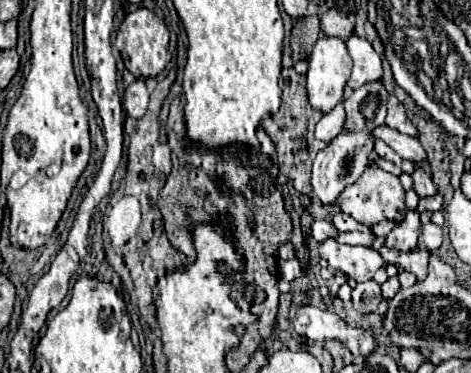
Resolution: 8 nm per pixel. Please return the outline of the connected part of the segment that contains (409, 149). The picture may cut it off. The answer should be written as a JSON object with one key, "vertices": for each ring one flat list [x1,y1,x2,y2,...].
{"vertices":[[389,126,373,128,373,130,369,130,369,136,375,138,375,140,381,138,385,144,389,144,405,160,411,160,411,162,425,162,427,160,425,150,421,148,417,138,405,136,405,134,397,132,397,130,391,130]]}

